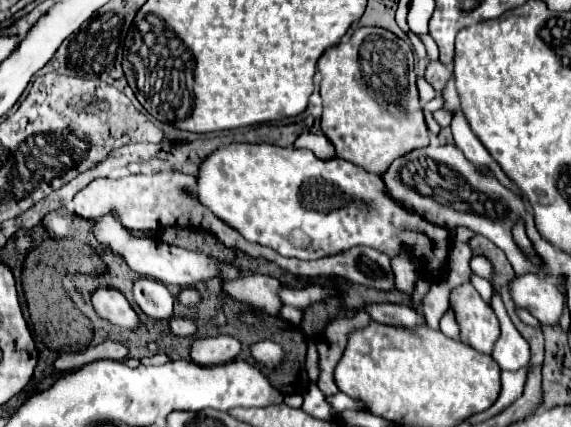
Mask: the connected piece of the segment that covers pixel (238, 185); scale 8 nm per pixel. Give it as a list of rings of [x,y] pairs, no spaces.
[[[233,143],[227,147],[221,147],[219,151],[215,151],[213,155],[209,155],[199,171],[199,201],[209,207],[221,221],[233,225],[247,241],[259,243],[259,245],[267,245],[271,249],[275,249],[279,255],[283,257],[295,257],[295,259],[303,259],[303,261],[313,261],[313,259],[321,259],[321,257],[331,257],[333,253],[341,253],[345,249],[351,249],[353,245],[369,245],[371,249],[377,249],[379,253],[389,253],[389,257],[397,257],[403,249],[409,249],[413,259],[419,261],[421,269],[425,275],[431,275],[431,281],[441,281],[443,279],[443,269],[447,267],[447,255],[449,255],[449,231],[445,227],[439,225],[431,225],[431,221],[427,221],[425,217],[417,217],[417,213],[413,213],[411,209],[405,209],[405,205],[397,205],[397,201],[393,201],[393,197],[389,197],[389,193],[385,193],[385,185],[381,185],[381,177],[367,173],[365,169],[345,161],[345,159],[317,159],[313,155],[313,151],[307,149],[295,149],[295,147],[277,147],[277,145],[245,145],[245,143]]]

